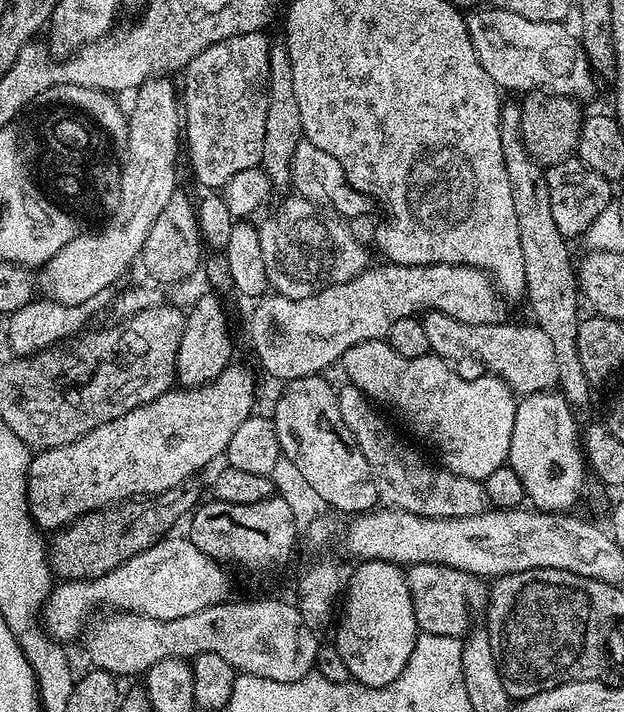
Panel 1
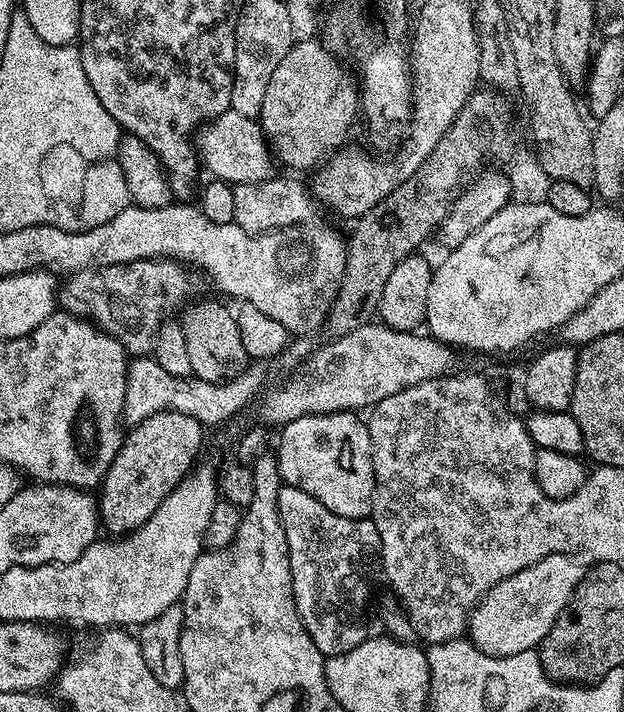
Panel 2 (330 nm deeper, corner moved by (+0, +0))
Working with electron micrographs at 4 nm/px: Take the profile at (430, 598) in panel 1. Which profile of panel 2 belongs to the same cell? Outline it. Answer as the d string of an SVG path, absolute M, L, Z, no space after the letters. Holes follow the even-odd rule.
M567 552L550 554L526 570L518 570L510 578L494 585L476 603L468 618L467 639L482 654L513 656L533 651L554 626L558 614L572 601L578 582L582 582L586 568L580 565L575 555Z

